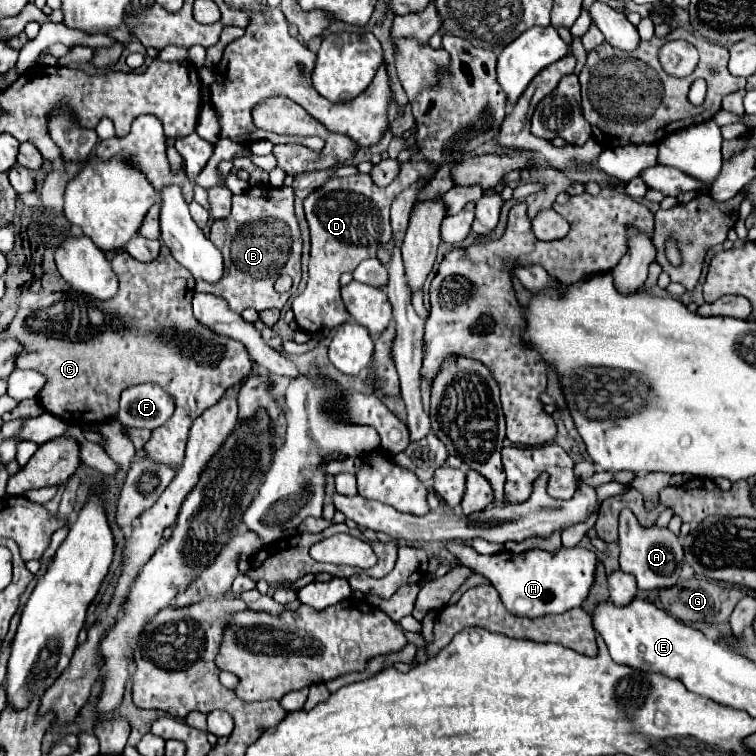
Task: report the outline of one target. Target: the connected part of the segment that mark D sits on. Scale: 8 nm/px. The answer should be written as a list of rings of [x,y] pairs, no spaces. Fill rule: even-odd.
[[[410,160],[404,162],[398,176],[384,188],[374,186],[368,174],[356,174],[348,178],[328,178],[322,188],[314,190],[304,200],[306,220],[310,224],[312,234],[312,250],[310,250],[310,264],[308,264],[308,284],[306,288],[292,300],[292,312],[296,316],[298,328],[316,334],[322,328],[336,328],[350,320],[350,314],[340,298],[340,276],[344,272],[354,272],[356,266],[366,260],[374,258],[378,248],[390,242],[390,204],[392,200],[406,190],[412,182],[428,172],[428,162],[424,160]]]

